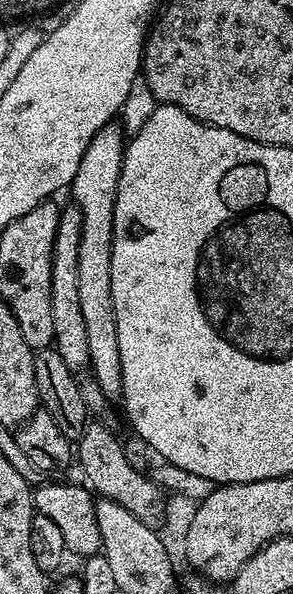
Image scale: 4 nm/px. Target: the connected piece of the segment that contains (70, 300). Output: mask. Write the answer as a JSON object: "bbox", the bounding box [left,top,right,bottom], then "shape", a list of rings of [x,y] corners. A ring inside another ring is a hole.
{"bbox":[52,206,90,370],"shape":[[[76,206],[63,207],[58,213],[58,225],[54,235],[52,256],[52,347],[64,358],[64,366],[82,370],[90,363],[88,356],[88,333],[84,327],[84,314],[80,314],[80,294],[76,290],[78,257],[80,255],[80,210]],[[82,368],[82,369],[78,369]]]}

